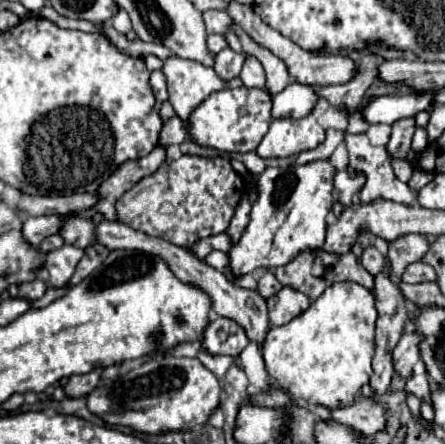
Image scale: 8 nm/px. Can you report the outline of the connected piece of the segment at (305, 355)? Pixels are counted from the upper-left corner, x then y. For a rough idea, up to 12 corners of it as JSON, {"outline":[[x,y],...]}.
{"outline":[[330,285],[268,331],[296,399],[352,403],[372,377],[374,293]]}

